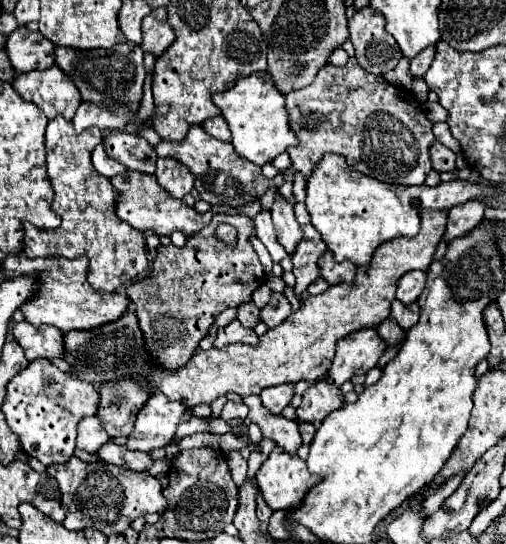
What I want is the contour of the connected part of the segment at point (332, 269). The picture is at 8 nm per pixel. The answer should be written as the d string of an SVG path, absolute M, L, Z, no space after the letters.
M326 250L326 252L320 256L318 268L320 268L320 278L324 278L328 284L352 282L352 280L354 280L354 274L356 274L356 266L354 266L350 260L336 262L334 256L330 254L330 250Z

